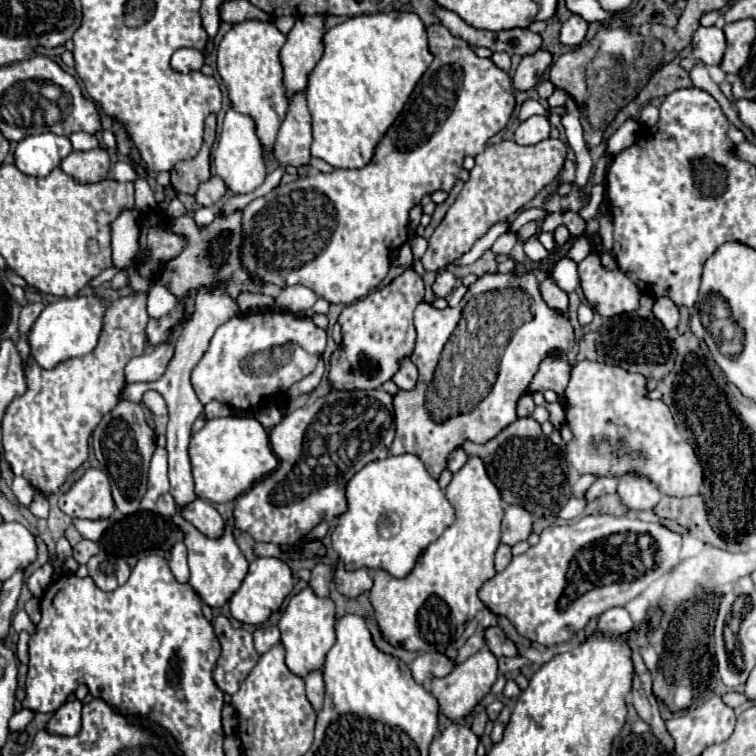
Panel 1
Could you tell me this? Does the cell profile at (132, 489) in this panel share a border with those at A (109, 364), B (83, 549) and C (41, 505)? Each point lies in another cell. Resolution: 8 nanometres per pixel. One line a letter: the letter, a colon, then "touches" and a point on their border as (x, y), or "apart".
A: touches (104, 415)
B: apart
C: apart

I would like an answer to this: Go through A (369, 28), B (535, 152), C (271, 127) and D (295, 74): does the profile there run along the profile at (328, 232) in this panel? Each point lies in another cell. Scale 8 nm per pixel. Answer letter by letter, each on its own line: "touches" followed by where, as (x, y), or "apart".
A: touches (402, 108)
B: touches (481, 151)
C: apart
D: apart

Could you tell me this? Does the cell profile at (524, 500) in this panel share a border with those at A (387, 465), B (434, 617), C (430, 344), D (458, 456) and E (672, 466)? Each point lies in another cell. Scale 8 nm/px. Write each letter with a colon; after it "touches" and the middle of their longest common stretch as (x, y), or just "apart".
A: apart
B: touches (489, 477)
C: touches (491, 437)
D: touches (465, 451)
E: touches (564, 456)

